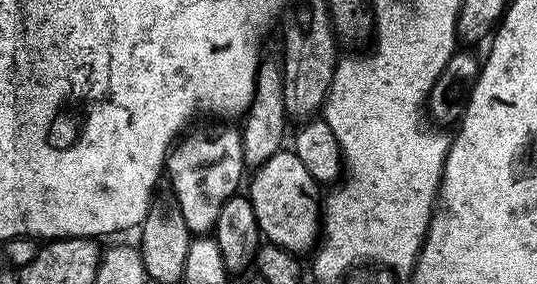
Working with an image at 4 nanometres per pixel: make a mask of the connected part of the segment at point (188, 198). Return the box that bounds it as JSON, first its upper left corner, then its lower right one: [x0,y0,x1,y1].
[165,126,248,233]

